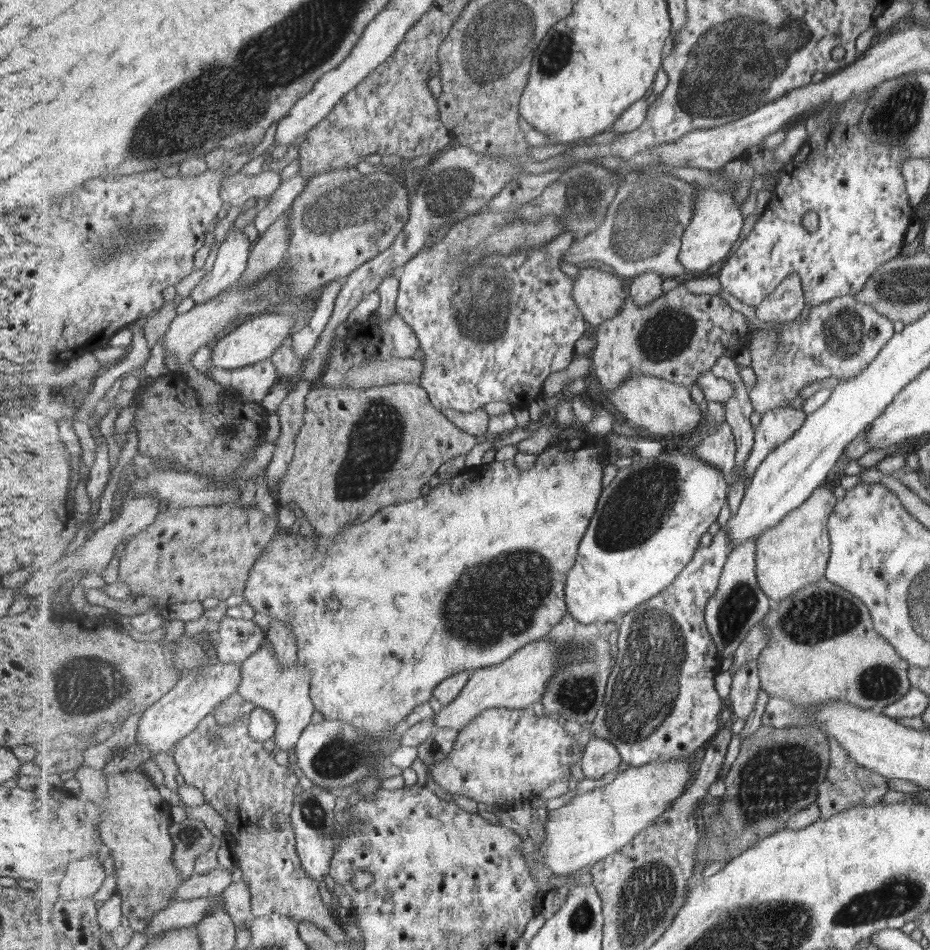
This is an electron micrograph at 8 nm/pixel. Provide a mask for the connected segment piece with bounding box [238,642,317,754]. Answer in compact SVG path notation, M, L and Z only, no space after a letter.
M266 642L263 648L259 648L257 652L241 663L241 676L243 677L239 683L238 693L245 700L254 702L257 707L273 712L272 716L276 722L275 750L282 749L292 754L302 733L310 726L309 722L317 710L311 697L313 672L309 672L305 666L301 666L301 662L281 668L275 658L273 644Z

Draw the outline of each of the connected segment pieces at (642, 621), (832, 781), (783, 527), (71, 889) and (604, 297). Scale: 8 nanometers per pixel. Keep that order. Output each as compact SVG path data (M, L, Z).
M725 526L715 535L711 546L698 548L694 559L673 584L627 613L619 622L619 656L613 673L609 675L607 694L598 716L592 722L591 732L593 737L611 742L630 767L641 768L690 757L707 740L712 741L721 729L725 708L715 688L715 678L720 673L722 659L707 626L706 608L718 591L724 566L732 550L731 535Z
M833 736L828 738L830 745L830 766L825 783L819 788L819 808L821 818L827 820L833 815L851 809L857 805L875 805L879 803L881 797L888 792L888 778L884 778L881 773L860 766L851 756L849 758L837 758L841 752L839 748L844 748Z
M823 485L783 521L757 538L756 566L759 586L772 603L778 603L798 590L825 578L832 553L828 521L838 503L833 490Z
M89 858L81 862L73 862L70 870L63 870L57 882L56 889L72 898L91 897L103 882L105 882L105 868L99 858Z
M602 265L582 269L579 272L573 269L570 270L575 278L574 300L588 323L600 326L609 320L615 319L623 311L628 298L627 288L629 286L623 278L617 276L614 272L610 272L609 269Z

